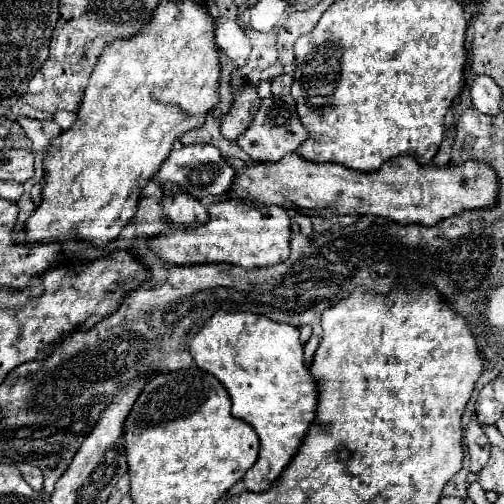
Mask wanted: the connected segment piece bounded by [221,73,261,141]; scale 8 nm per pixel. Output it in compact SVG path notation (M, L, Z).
M233 73L233 95L235 95L233 107L229 109L227 117L221 123L223 137L227 137L231 141L239 139L239 135L251 125L251 121L261 105L257 89L253 85L247 85L241 79L241 73Z

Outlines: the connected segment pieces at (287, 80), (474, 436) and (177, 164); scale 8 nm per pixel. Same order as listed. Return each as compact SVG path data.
M283 73L283 75L275 77L273 83L271 83L271 91L273 91L273 95L285 95L285 93L289 93L291 83L293 83L293 75Z
M475 417L469 421L469 427L465 431L465 443L467 443L467 451L469 451L469 471L477 473L483 469L483 465L489 461L491 455L491 445L487 441L487 435L483 433L479 421L475 421Z
M183 145L181 149L173 149L169 157L163 161L161 169L153 175L153 181L163 187L167 183L179 185L185 193L191 193L195 199L213 199L225 197L235 179L235 169L227 165L221 153L213 145Z

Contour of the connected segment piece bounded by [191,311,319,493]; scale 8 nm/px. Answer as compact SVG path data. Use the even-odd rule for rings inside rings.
M219 311L191 341L191 355L197 367L215 375L225 385L233 401L233 417L253 425L261 439L259 459L243 479L247 491L259 493L271 489L299 451L317 415L317 379L305 367L299 329L255 313Z

